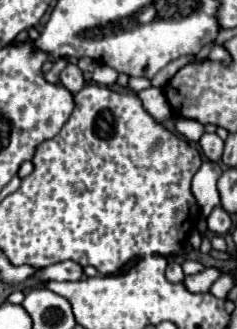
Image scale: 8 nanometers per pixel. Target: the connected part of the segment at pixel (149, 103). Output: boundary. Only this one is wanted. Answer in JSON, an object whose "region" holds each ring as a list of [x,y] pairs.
{"region":[[[147,88],[147,90],[141,90],[137,96],[141,98],[143,108],[147,110],[147,114],[153,116],[155,122],[163,124],[165,120],[173,118],[173,108],[167,102],[167,98],[165,98],[161,88]]]}

